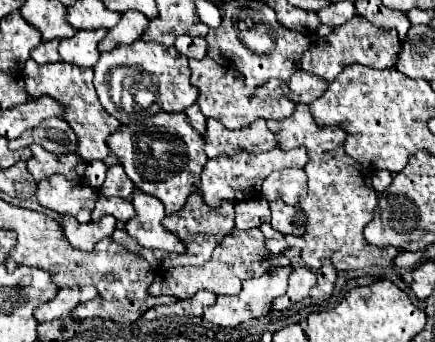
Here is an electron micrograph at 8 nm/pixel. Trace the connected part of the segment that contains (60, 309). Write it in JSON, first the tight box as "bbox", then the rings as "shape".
{"bbox":[34,286,98,322],"shape":[[[86,286],[86,288],[60,288],[58,296],[54,300],[38,306],[34,316],[38,322],[50,322],[54,318],[70,314],[78,304],[92,300],[96,296],[98,296],[96,288],[90,288],[90,286]]]}

